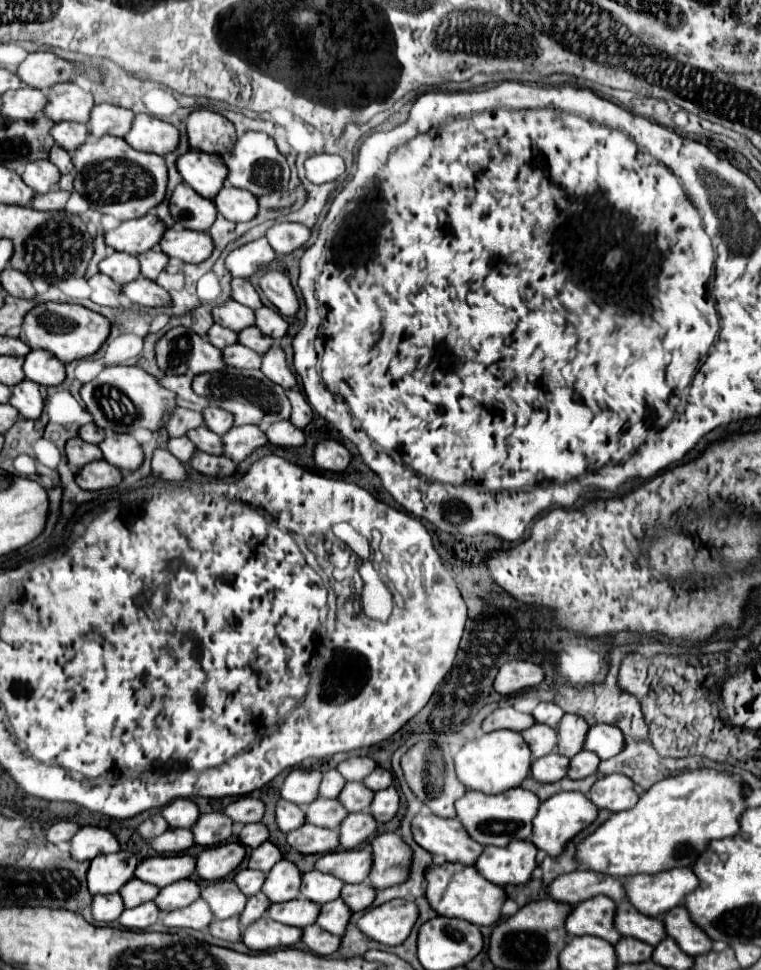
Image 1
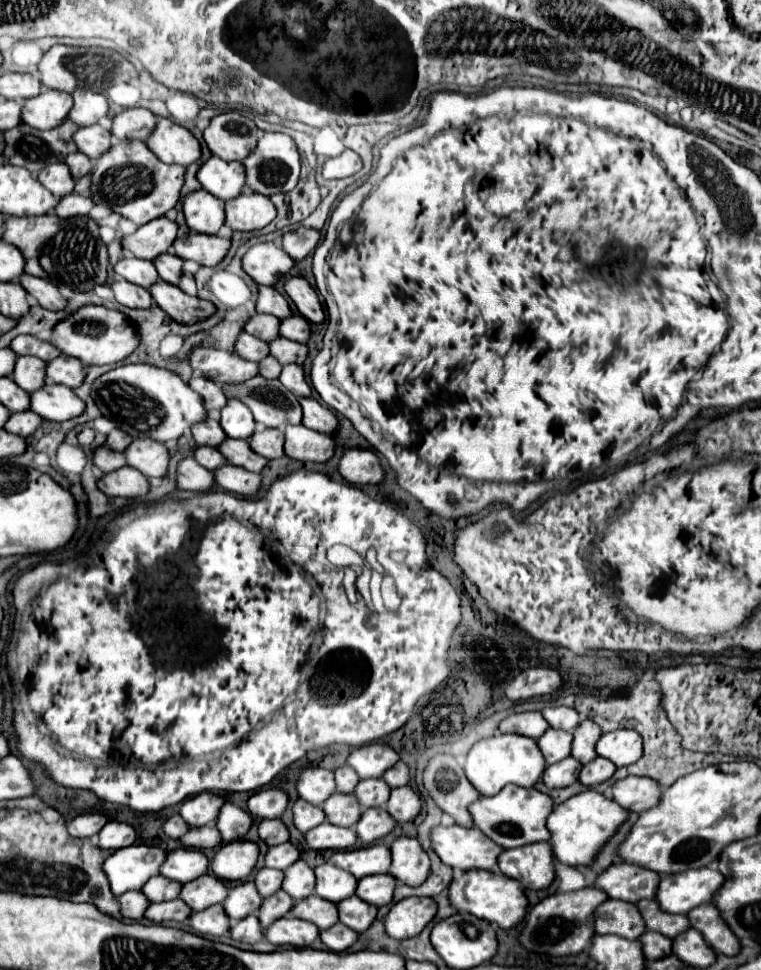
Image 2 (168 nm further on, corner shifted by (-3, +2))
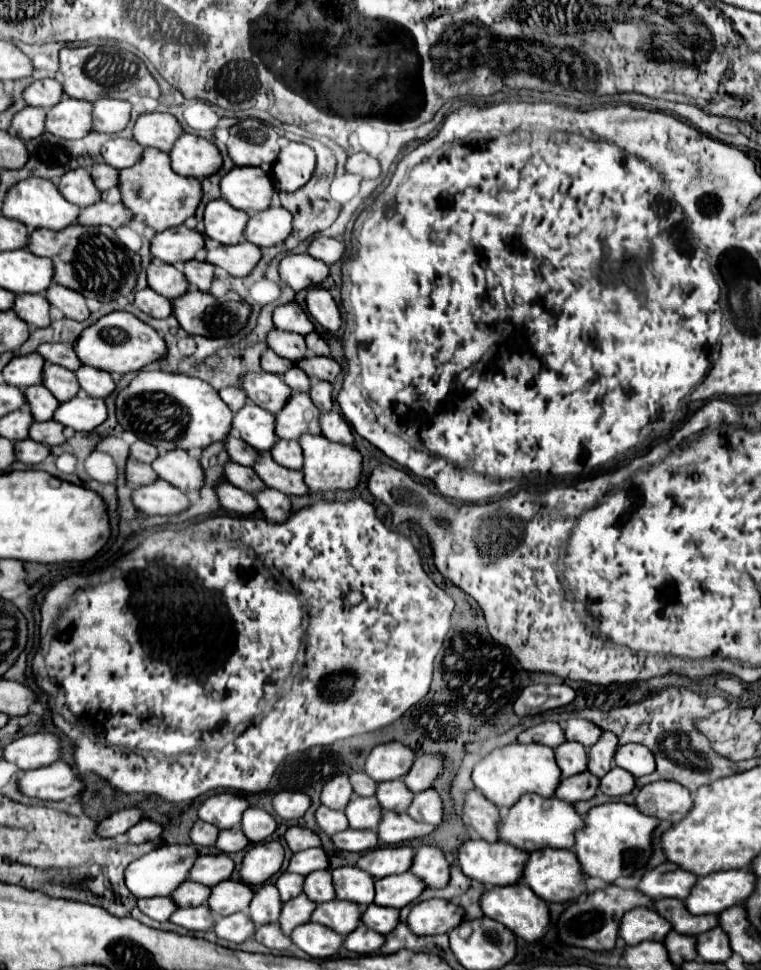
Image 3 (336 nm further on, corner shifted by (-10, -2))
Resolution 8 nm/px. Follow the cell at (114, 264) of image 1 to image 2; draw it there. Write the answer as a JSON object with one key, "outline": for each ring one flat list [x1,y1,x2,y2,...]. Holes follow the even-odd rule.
{"outline":[[122,256,114,266,114,274,142,288,148,288,160,280,154,264,150,260,140,260,136,256]]}

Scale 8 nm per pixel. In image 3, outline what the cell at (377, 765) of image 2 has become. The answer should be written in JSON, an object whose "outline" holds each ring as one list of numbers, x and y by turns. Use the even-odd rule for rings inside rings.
{"outline":[[401,742,379,744,371,750,365,762,365,772,375,782,397,780,397,778,403,778,411,770,413,758,415,758,415,752]]}

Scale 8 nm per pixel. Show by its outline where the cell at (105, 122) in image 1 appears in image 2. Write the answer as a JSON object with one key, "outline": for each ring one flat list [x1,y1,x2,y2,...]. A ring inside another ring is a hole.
{"outline":[[128,108,112,118,112,136,116,140,146,140,156,126,156,116,146,108]]}

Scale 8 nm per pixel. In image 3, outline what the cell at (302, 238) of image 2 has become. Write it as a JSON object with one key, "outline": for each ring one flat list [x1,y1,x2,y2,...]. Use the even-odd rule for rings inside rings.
{"outline":[[315,236,315,240,309,246,309,254,323,260,323,262,327,262,327,264,335,264,335,262,343,260,345,244,341,240,335,240,335,238]]}

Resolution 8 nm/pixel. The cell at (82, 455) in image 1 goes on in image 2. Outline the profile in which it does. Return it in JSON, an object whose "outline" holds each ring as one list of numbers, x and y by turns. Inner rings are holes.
{"outline":[[98,446,92,452,92,462,94,466,98,466,102,472,110,472,110,470,118,470,122,466,126,466,126,460,120,452,114,452,106,446]]}

